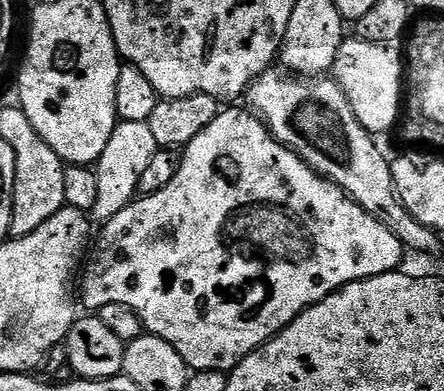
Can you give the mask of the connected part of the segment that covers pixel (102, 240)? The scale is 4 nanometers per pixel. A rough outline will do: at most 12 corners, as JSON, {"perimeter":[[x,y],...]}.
{"perimeter":[[221,110],[79,298],[231,372],[404,242]]}

